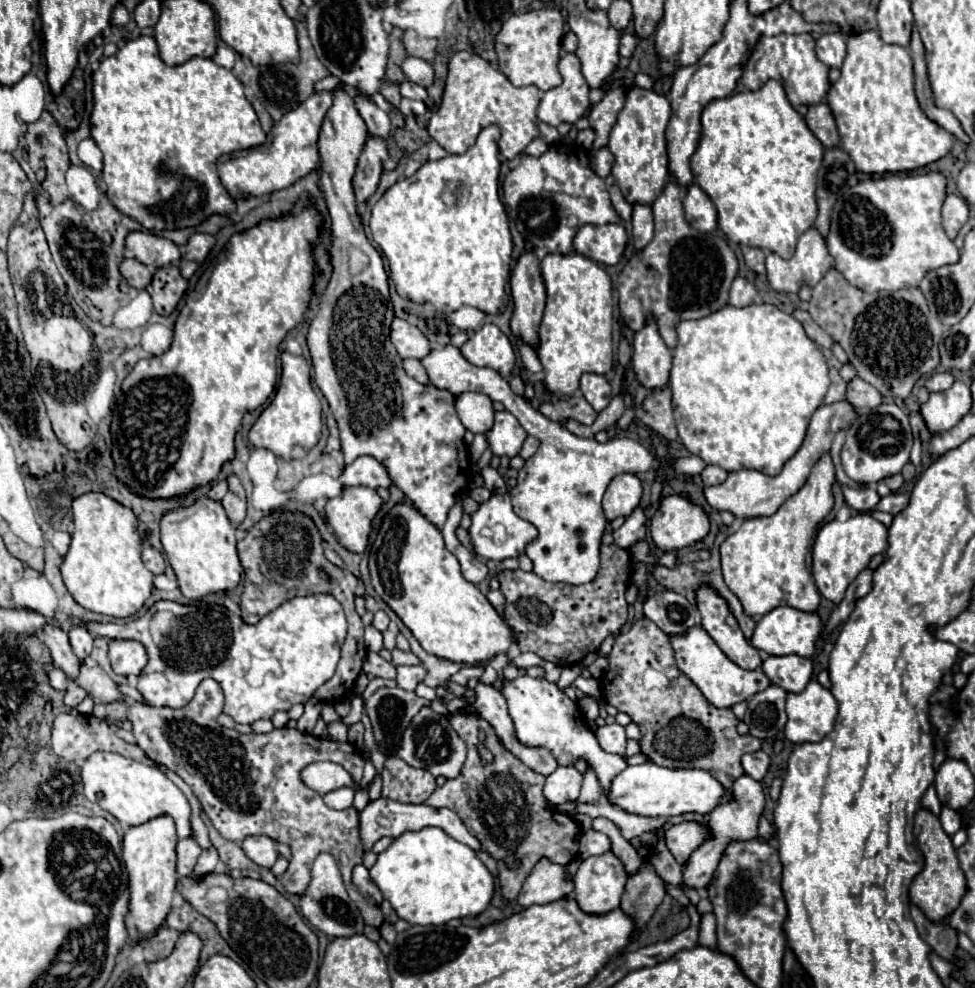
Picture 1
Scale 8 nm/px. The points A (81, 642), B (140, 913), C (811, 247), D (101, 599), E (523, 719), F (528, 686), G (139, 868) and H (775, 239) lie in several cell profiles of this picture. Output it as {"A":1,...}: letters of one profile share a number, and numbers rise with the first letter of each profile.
{"A":1,"B":2,"C":3,"D":4,"E":5,"F":5,"G":2,"H":6}

